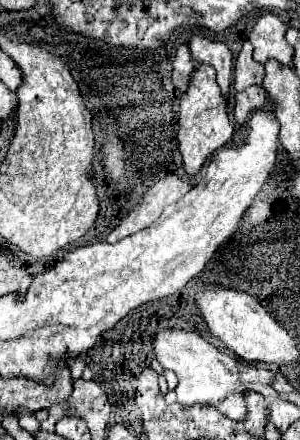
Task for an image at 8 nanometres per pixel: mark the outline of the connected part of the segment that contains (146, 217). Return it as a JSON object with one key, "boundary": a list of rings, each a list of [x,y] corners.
{"boundary":[[[175,172],[167,174],[165,178],[161,178],[159,182],[155,182],[145,192],[141,204],[133,212],[129,212],[129,216],[113,232],[109,232],[105,236],[105,240],[108,243],[115,243],[117,240],[125,238],[127,234],[133,234],[133,232],[139,232],[139,230],[151,226],[161,216],[161,212],[163,212],[165,206],[177,202],[191,188],[193,188],[193,184],[181,180],[179,174],[175,174]]]}

